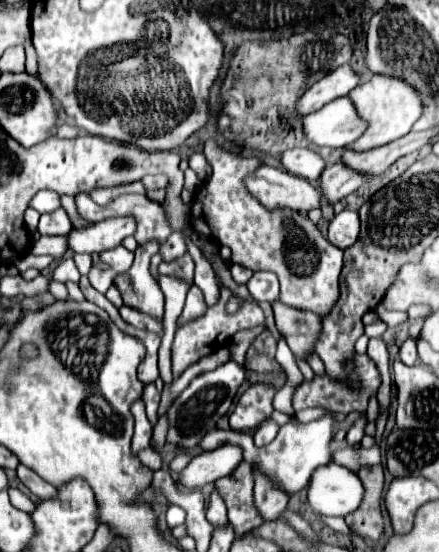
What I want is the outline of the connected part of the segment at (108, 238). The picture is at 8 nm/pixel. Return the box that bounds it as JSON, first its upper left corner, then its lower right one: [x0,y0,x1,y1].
[68,216,134,252]

